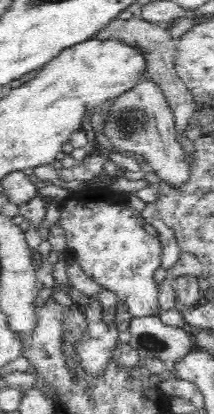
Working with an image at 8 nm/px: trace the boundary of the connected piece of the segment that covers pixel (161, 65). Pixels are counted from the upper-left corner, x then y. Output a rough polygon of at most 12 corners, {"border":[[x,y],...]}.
{"border":[[110,19],[93,38],[145,51],[147,75],[187,133],[193,94],[175,69],[176,45],[157,22]]}

